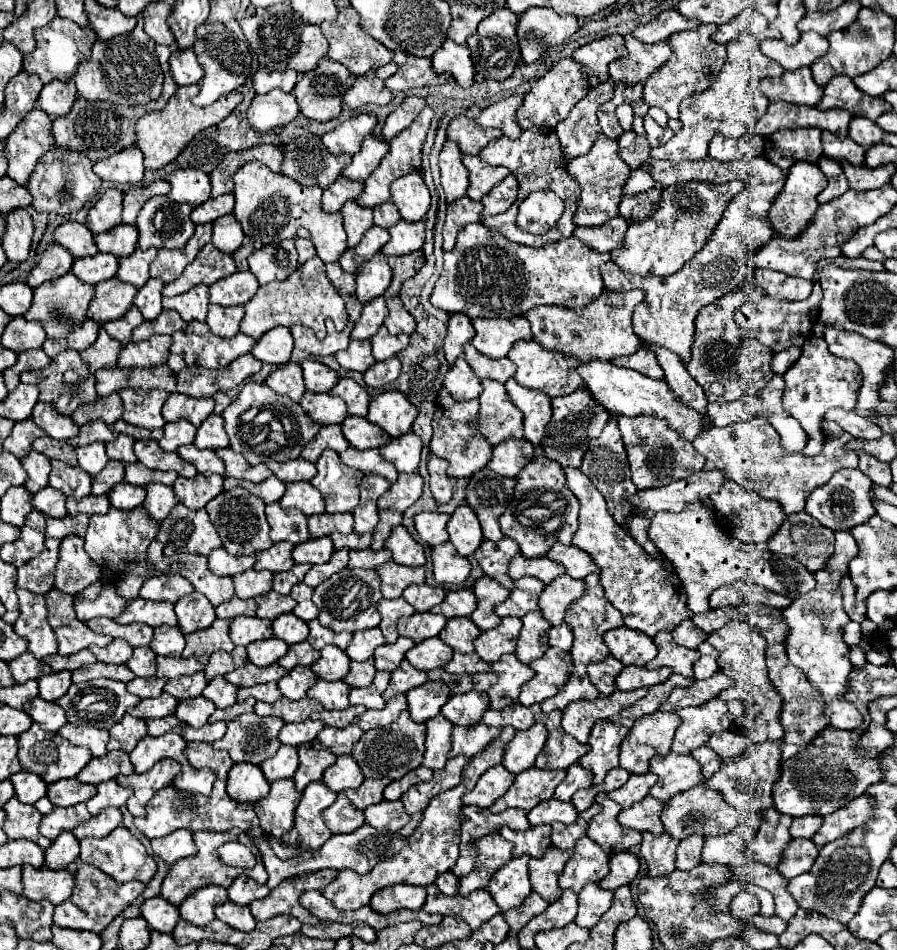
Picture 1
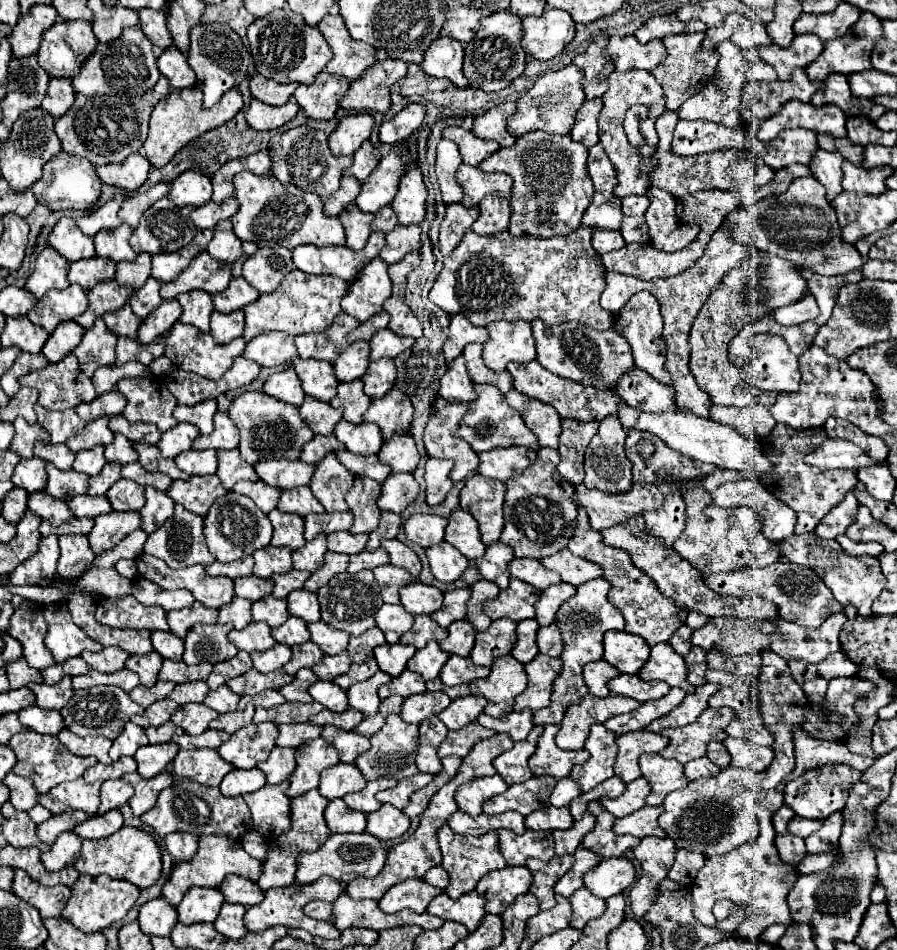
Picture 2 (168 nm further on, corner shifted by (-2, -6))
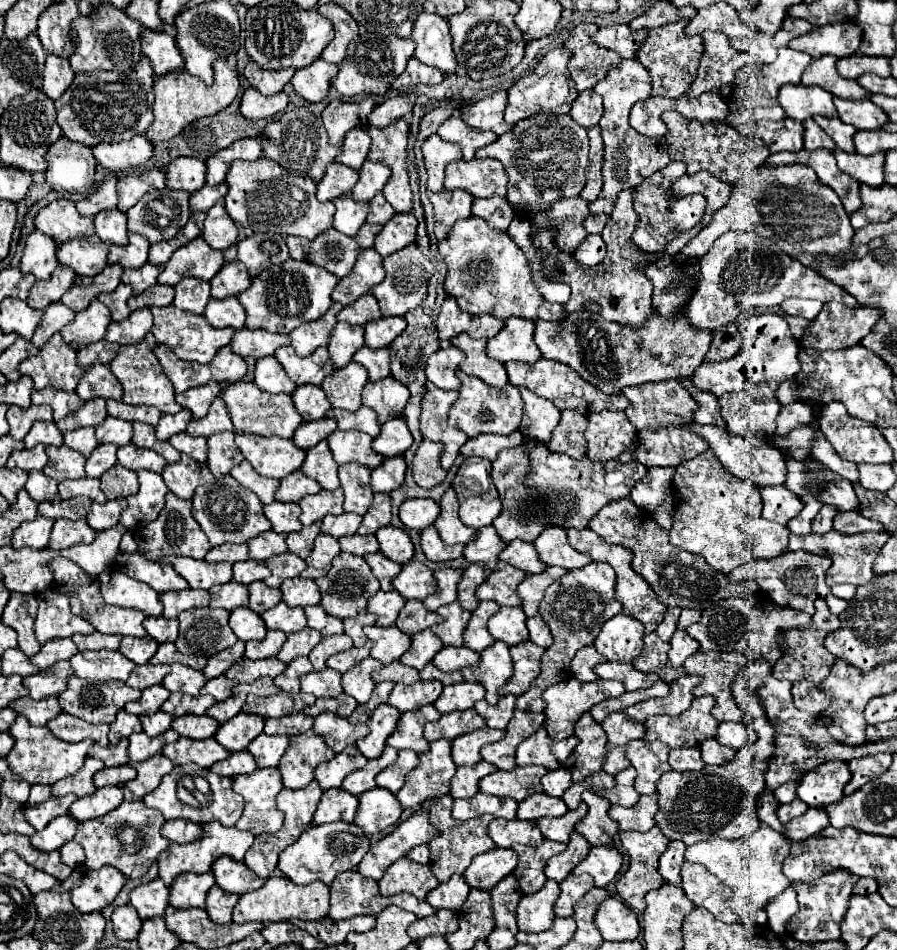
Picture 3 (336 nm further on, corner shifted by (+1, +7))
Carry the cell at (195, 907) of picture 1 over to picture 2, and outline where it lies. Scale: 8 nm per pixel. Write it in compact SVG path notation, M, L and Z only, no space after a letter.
M189 888L181 904L177 906L179 922L181 924L197 924L197 922L215 922L221 906L223 896L219 888Z

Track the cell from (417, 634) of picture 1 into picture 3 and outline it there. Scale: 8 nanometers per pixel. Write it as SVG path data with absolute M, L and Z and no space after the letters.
M408 599L396 619L396 627L410 637L432 627L434 623L438 623L438 613L428 611L424 607L424 603L416 601L416 599Z

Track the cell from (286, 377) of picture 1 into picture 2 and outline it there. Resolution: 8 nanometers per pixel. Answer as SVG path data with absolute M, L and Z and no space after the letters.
M291 368L271 374L263 386L263 392L277 398L277 400L289 402L293 406L301 406L303 398L305 398L305 392L301 388L301 380L297 378L297 374Z

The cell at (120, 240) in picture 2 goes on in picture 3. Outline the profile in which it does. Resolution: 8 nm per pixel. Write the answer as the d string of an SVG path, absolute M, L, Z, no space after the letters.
M112 209L102 211L94 217L96 235L102 241L110 241L114 245L126 245L128 243L128 229L126 229L126 213Z

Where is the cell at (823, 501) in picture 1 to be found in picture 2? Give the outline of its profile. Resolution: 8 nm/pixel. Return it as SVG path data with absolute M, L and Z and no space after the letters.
M849 490L847 496L841 500L841 504L837 504L837 508L831 508L821 518L821 524L817 524L815 534L819 538L837 538L839 534L845 534L847 528L857 518L857 508L859 508L859 502L855 498L855 492Z

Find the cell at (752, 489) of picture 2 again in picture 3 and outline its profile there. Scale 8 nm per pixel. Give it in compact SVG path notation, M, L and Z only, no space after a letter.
M784 485L764 487L762 501L764 501L762 517L768 521L776 521L780 525L786 525L804 507L804 501L792 491L788 491Z

